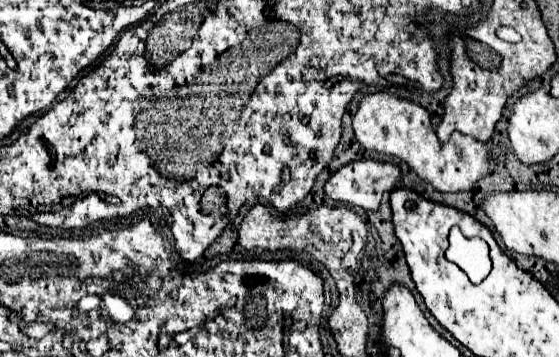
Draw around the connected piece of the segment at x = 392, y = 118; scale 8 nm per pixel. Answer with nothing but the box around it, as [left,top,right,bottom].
[353,92,489,192]

